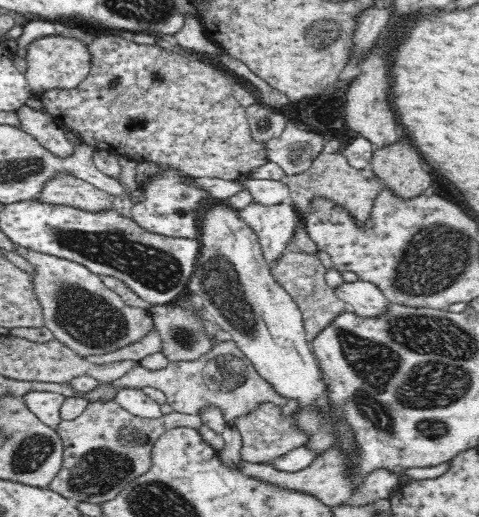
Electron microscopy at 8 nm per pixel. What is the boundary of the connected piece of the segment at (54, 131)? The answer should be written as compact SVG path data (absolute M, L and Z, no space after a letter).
M23 105L16 110L24 132L33 135L41 145L61 157L73 152L73 144L68 141L68 131L60 121L45 110Z

